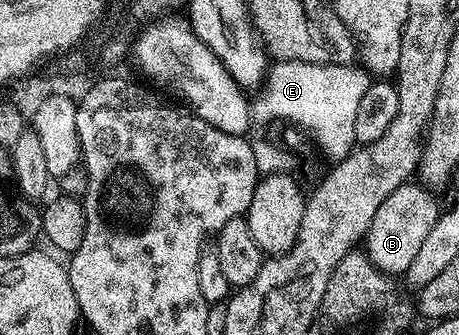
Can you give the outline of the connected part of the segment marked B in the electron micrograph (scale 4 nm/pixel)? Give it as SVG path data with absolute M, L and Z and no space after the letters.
M409 181L398 185L398 189L394 189L386 201L382 201L378 213L374 213L374 221L370 221L366 236L366 254L369 262L381 273L389 277L400 277L406 269L410 269L410 261L414 261L418 249L422 249L426 233L430 233L442 214L442 208L431 195L419 182Z

